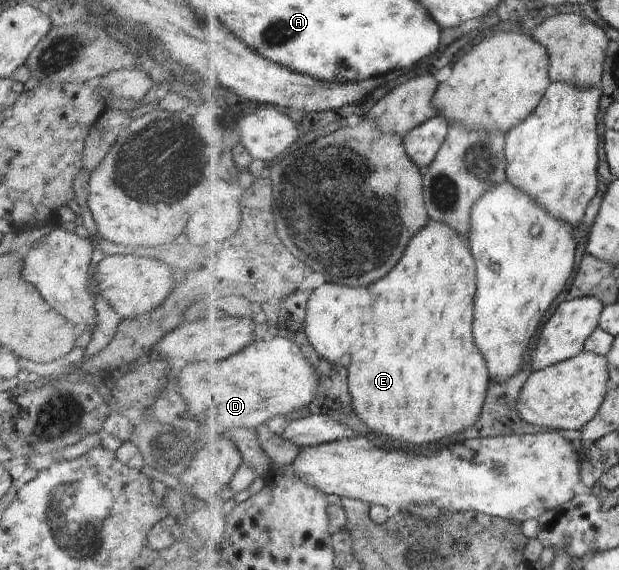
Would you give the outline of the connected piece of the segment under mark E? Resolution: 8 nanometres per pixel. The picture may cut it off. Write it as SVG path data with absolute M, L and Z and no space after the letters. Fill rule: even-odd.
M431 219L428 228L424 228L424 232L420 232L420 236L416 236L416 240L412 240L404 260L396 266L396 270L392 270L374 288L348 288L348 286L327 282L314 290L308 301L305 330L313 348L330 362L340 364L344 360L344 356L348 352L352 352L349 387L353 396L353 405L356 406L356 412L370 426L372 432L392 438L392 440L402 440L408 444L434 444L434 442L440 442L442 438L450 438L450 436L470 430L482 416L482 410L488 400L488 388L490 390L494 388L491 370L488 370L486 358L482 358L482 352L476 346L476 338L474 338L474 300L478 294L479 275L472 245L466 242L452 225Z

